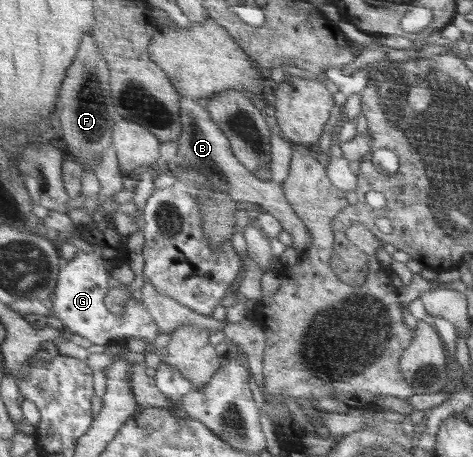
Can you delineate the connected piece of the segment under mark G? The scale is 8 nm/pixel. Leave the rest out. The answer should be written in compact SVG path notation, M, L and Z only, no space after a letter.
M110 220L92 222L77 226L82 240L89 243L96 251L86 253L79 250L68 265L60 267L56 288L50 297L49 316L60 319L73 334L79 334L94 345L101 344L116 349L123 347L131 339L140 339L147 344L145 353L149 352L156 337L160 334L158 325L150 317L150 312L142 302L137 302L132 296L124 305L120 315L114 315L104 305L104 298L110 290L110 270L120 263L127 262L128 250L126 244L120 242L116 230L110 230Z

